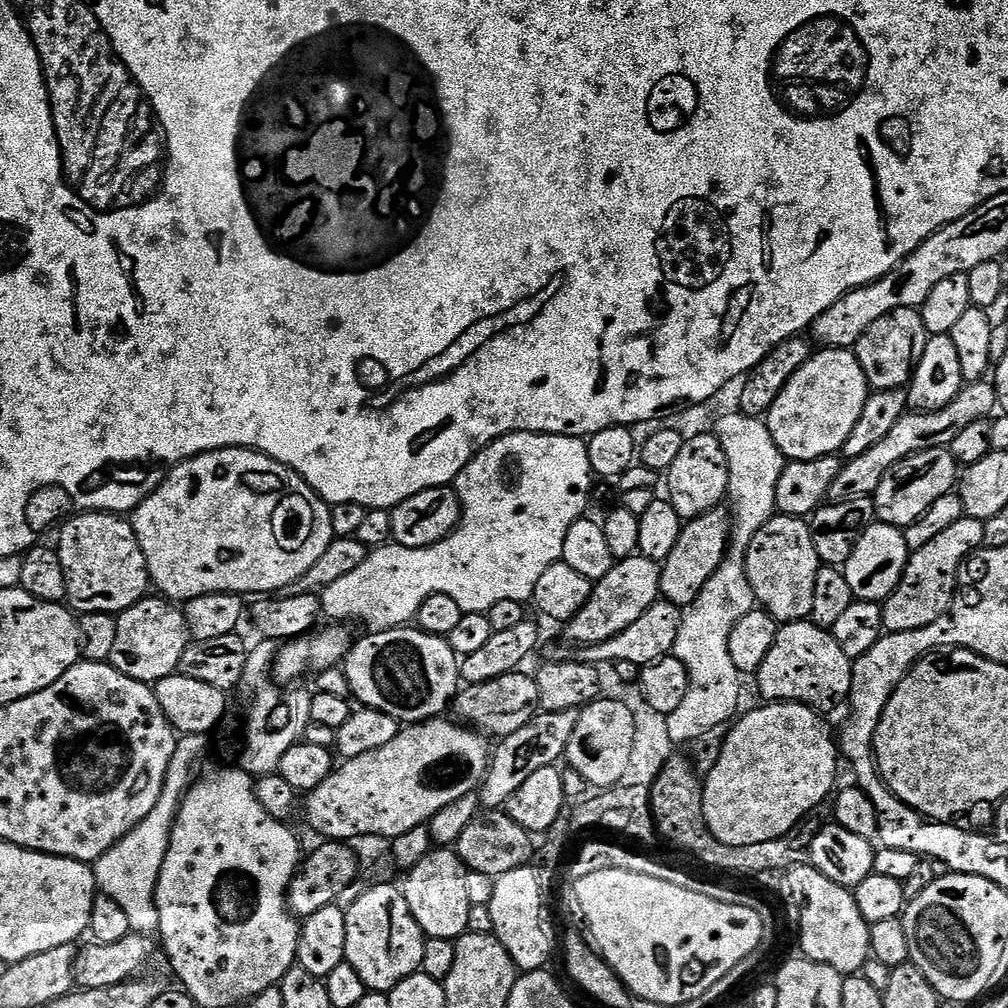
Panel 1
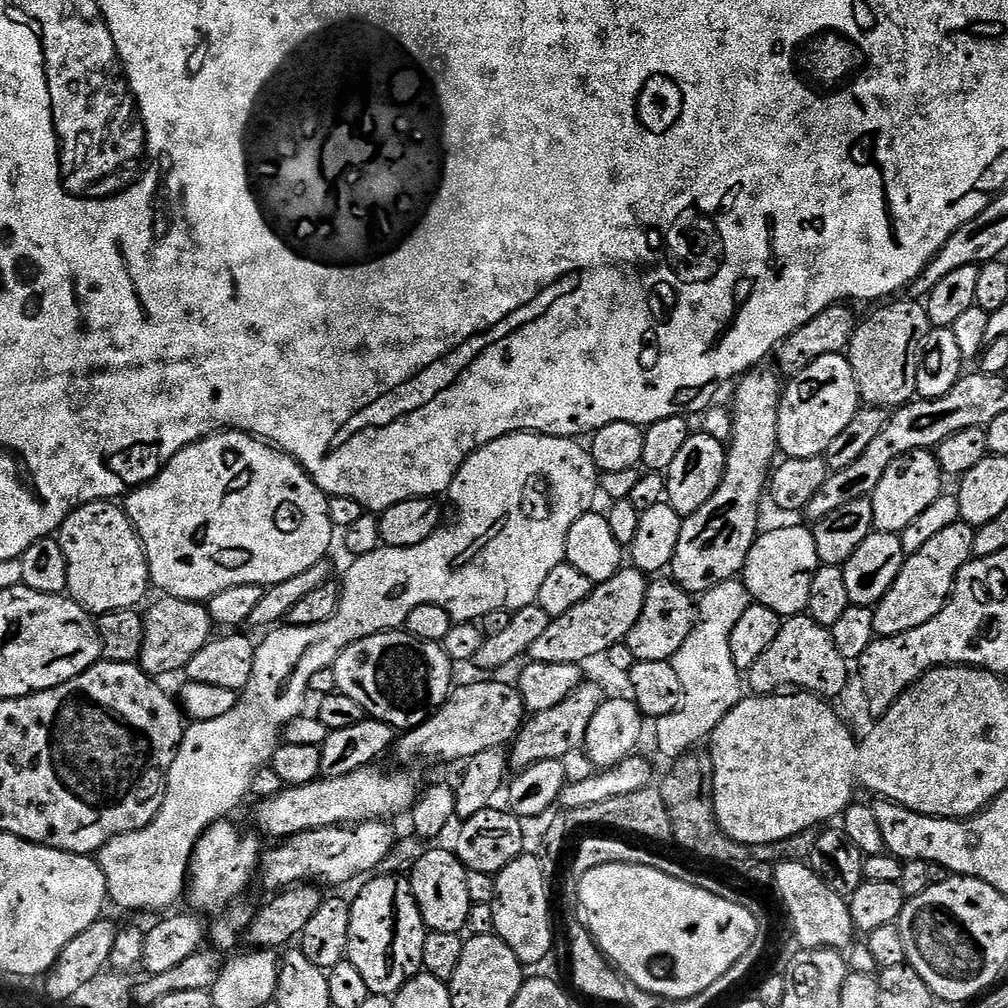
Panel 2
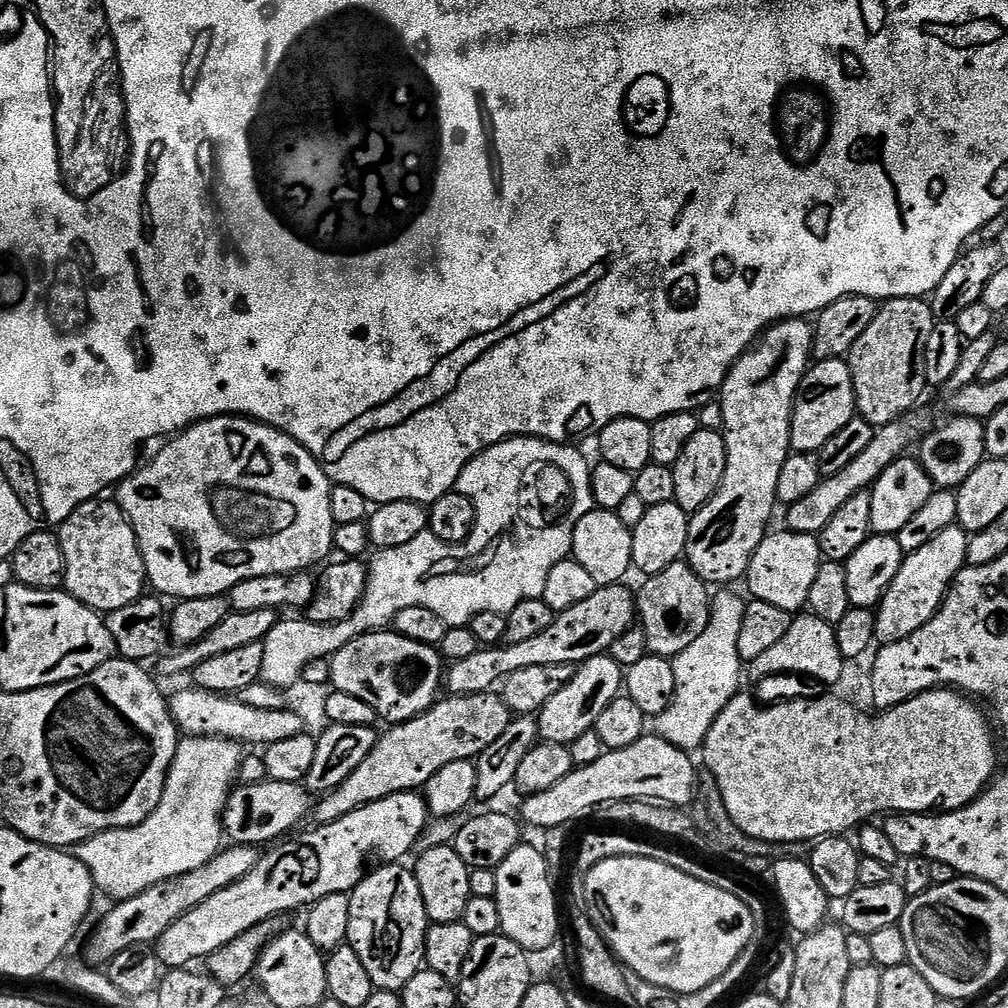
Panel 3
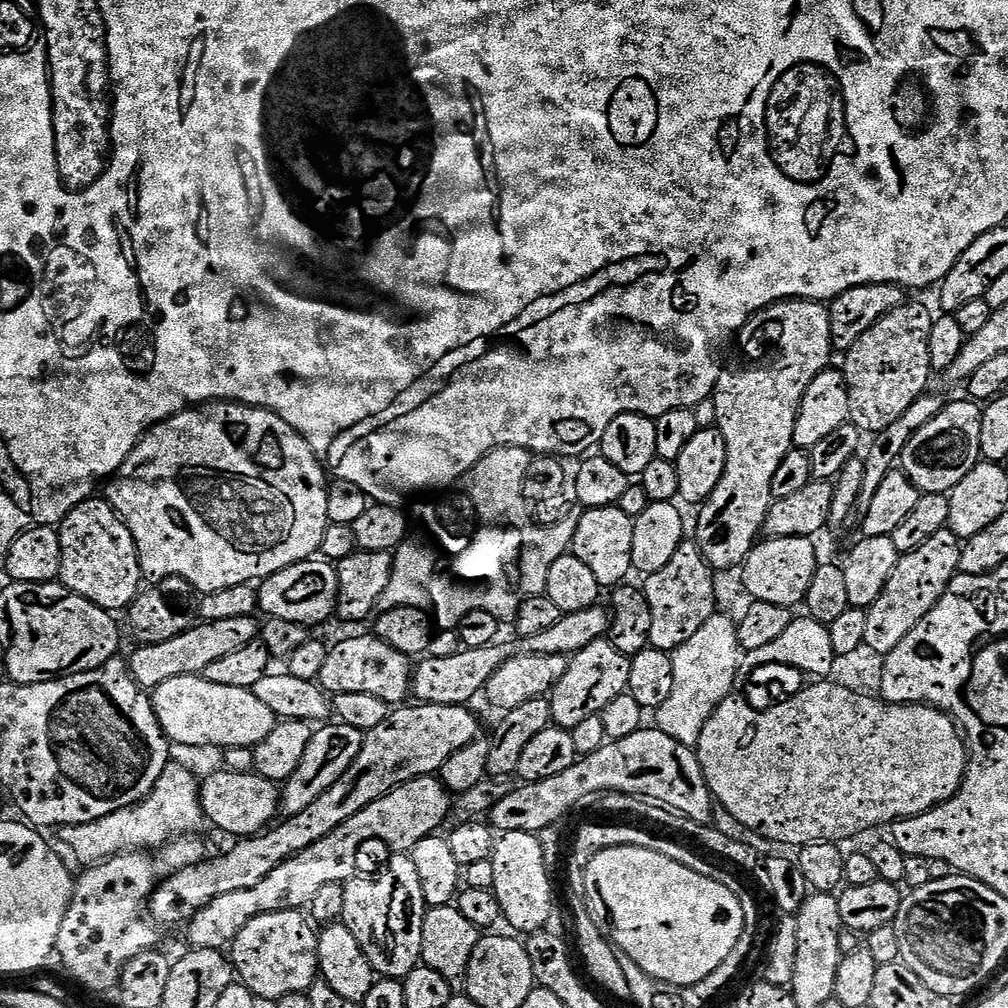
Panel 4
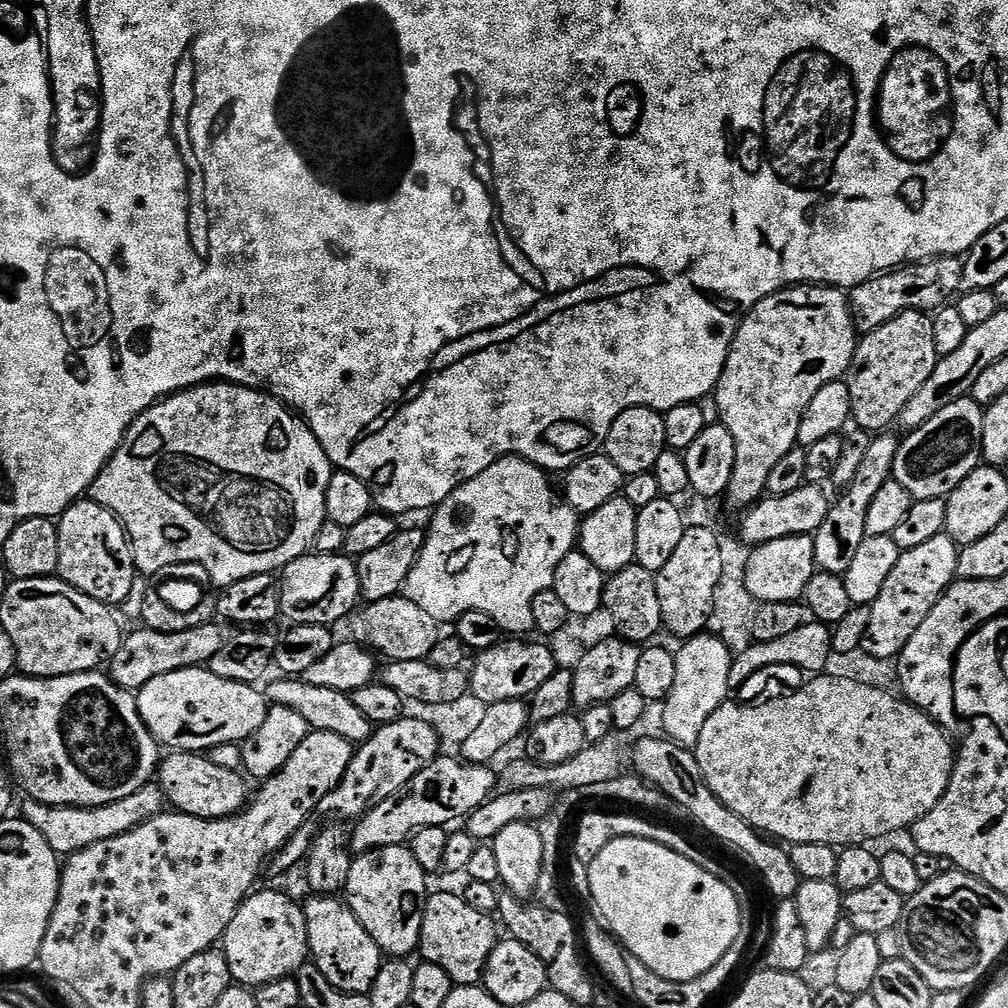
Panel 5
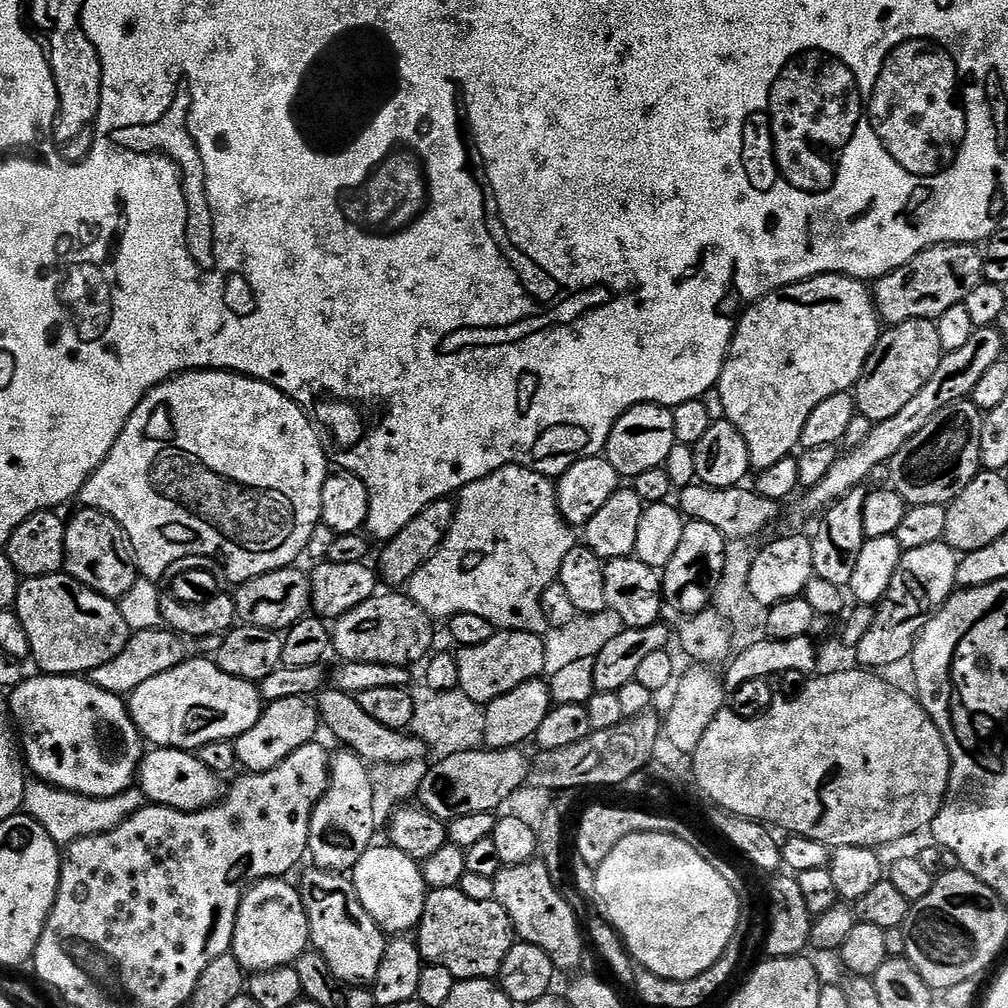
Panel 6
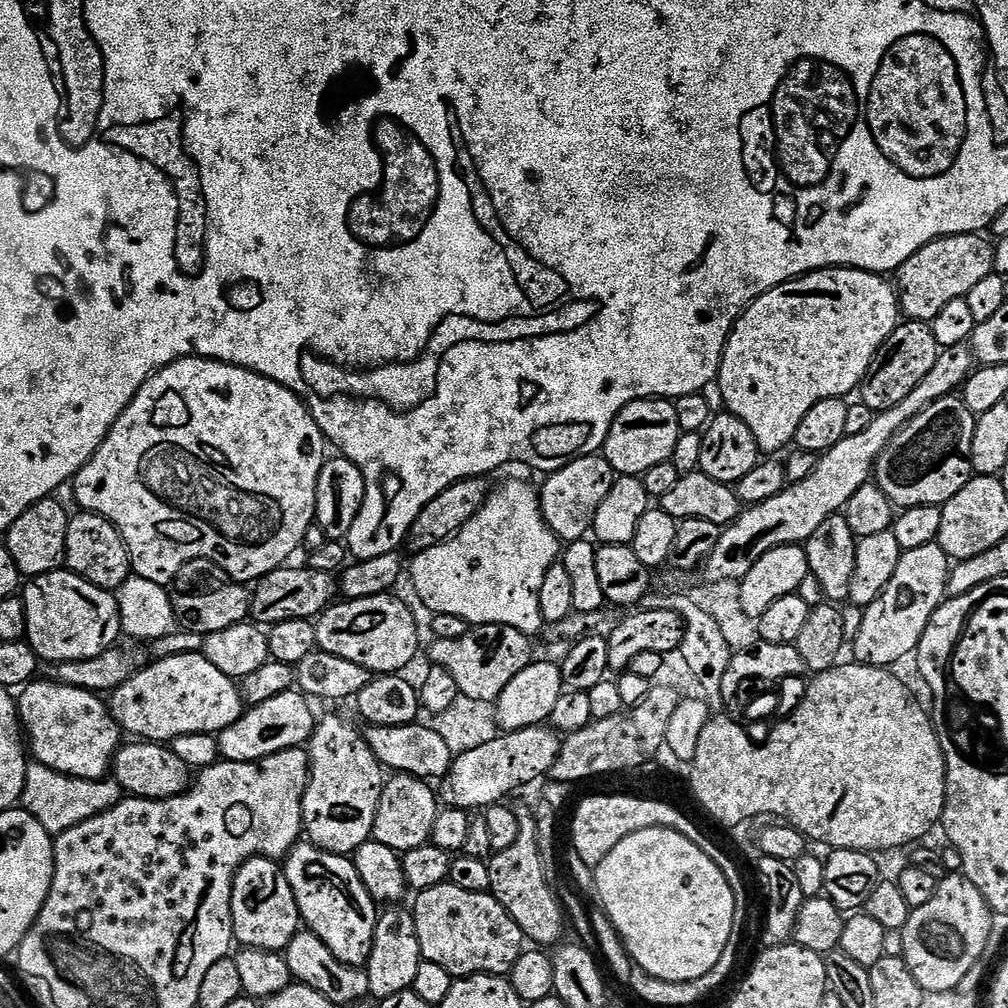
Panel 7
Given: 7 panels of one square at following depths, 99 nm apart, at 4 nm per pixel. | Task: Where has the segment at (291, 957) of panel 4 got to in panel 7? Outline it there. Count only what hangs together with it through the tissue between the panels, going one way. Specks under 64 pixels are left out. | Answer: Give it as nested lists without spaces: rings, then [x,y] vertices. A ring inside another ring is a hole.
[[[263,854],[253,856],[240,867],[232,884],[232,934],[235,943],[240,948],[283,953],[301,928],[298,902],[283,867]]]

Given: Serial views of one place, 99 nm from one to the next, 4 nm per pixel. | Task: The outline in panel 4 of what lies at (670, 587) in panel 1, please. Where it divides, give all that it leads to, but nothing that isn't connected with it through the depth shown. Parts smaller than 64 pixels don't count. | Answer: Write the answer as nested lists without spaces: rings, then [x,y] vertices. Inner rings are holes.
[[[781,300],[756,312],[738,333],[732,361],[723,365],[716,383],[716,427],[726,442],[726,470],[714,494],[704,501],[696,520],[694,539],[706,562],[713,568],[740,568],[756,547],[764,531],[766,514],[772,505],[774,473],[782,458],[792,451],[794,426],[806,390],[818,374],[829,371],[834,354],[829,309],[819,300]]]

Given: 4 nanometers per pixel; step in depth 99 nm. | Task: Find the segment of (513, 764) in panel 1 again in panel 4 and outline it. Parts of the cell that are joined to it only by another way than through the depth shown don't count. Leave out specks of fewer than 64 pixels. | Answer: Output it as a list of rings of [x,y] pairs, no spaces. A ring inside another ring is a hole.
[[[608,638],[592,642],[586,646],[586,650],[569,659],[566,674],[562,674],[562,682],[558,682],[558,686],[551,690],[552,724],[571,730],[586,722],[586,718],[599,716],[602,709],[614,702],[614,698],[627,693],[629,682],[629,656],[620,653]]]

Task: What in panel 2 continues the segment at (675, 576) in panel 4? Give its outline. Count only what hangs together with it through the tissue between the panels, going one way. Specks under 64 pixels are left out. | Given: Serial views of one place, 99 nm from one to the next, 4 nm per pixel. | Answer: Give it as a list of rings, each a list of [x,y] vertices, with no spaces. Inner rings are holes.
[[[665,578],[657,582],[649,583],[646,602],[642,606],[642,614],[630,630],[626,641],[626,648],[633,652],[633,659],[642,662],[662,662],[672,660],[678,650],[690,638],[690,634],[696,628],[698,619],[698,604],[693,593],[681,588],[675,580]]]

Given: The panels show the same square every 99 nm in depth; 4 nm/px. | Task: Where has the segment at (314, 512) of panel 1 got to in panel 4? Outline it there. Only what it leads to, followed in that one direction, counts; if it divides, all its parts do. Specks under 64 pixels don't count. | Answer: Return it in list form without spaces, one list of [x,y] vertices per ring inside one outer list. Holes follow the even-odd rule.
[[[213,402],[184,409],[169,420],[155,424],[145,432],[143,438],[134,446],[134,450],[120,467],[120,471],[111,477],[107,485],[106,499],[114,511],[119,514],[136,543],[140,570],[145,581],[172,580],[177,576],[197,588],[197,593],[207,594],[226,590],[230,586],[252,584],[265,580],[270,574],[286,566],[294,566],[303,560],[313,559],[321,551],[323,536],[330,523],[328,519],[329,477],[321,461],[316,459],[310,446],[278,414],[267,412],[264,408],[251,408],[248,404],[235,402]]]

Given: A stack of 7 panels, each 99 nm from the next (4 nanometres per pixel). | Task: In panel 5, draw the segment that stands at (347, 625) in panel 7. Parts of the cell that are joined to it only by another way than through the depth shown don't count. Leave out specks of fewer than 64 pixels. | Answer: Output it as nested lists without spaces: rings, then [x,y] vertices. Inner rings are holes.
[[[403,594],[361,607],[351,624],[351,639],[363,649],[371,650],[377,657],[385,656],[383,659],[388,662],[427,660],[430,650],[434,650],[434,646],[442,638],[438,621],[430,618],[430,614],[422,610],[422,606],[414,606],[414,602],[410,602]]]

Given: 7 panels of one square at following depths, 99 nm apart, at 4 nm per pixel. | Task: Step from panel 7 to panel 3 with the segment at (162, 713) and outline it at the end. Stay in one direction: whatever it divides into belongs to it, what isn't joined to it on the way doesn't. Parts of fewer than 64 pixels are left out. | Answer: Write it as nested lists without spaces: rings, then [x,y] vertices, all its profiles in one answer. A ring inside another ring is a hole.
[[[195,686],[187,687],[170,700],[172,717],[184,736],[218,736],[222,740],[234,740],[244,746],[267,746],[301,736],[307,729],[303,718],[291,708],[255,709],[254,706],[243,705],[228,694],[204,692]]]

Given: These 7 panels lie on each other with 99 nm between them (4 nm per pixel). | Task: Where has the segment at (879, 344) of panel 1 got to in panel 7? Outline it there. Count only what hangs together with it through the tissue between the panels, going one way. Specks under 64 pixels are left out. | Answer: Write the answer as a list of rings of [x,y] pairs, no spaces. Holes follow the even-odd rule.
[[[919,320],[902,322],[886,338],[886,342],[878,350],[870,370],[864,376],[864,382],[858,389],[859,399],[866,406],[870,406],[872,413],[885,412],[890,406],[898,406],[930,370],[934,370],[934,362],[941,354],[940,343],[934,338],[931,327]]]

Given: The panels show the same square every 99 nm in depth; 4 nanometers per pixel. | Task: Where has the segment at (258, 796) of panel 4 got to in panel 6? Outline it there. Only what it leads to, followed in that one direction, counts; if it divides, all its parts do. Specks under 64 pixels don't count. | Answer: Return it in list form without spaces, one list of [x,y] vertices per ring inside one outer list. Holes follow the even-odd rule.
[[[153,747],[145,751],[140,761],[138,787],[145,801],[161,808],[173,808],[183,812],[197,812],[210,808],[222,796],[221,777],[200,761],[196,752],[185,752],[183,748]]]

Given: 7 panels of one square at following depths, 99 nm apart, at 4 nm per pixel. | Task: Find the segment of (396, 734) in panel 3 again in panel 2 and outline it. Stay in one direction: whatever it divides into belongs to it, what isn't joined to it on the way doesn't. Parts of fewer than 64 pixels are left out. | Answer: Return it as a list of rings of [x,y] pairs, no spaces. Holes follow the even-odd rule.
[[[484,678],[481,684],[464,684],[455,689],[428,720],[405,731],[395,741],[394,753],[401,765],[412,766],[415,760],[460,760],[467,762],[482,750],[503,748],[515,740],[526,720],[526,709],[519,687],[499,684],[496,678]]]

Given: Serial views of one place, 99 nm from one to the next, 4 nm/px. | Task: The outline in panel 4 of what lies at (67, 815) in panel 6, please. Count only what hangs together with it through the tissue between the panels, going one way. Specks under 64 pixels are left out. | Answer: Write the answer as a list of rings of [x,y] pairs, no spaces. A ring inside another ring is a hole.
[[[169,762],[162,770],[154,790],[135,804],[132,808],[118,810],[114,814],[106,814],[106,818],[98,818],[98,822],[86,822],[82,826],[66,826],[59,829],[58,836],[66,847],[72,851],[74,859],[80,866],[91,866],[101,864],[103,860],[108,860],[111,856],[117,856],[123,852],[135,852],[137,850],[159,850],[169,843],[173,838],[199,833],[200,827],[205,827],[204,811],[200,805],[200,785],[201,781],[196,780],[192,772],[187,772],[182,765],[176,762]]]

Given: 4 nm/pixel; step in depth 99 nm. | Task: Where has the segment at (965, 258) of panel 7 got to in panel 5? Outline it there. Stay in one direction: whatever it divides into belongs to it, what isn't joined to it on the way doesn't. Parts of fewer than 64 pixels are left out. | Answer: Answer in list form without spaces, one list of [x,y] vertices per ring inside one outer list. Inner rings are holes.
[[[942,256],[873,276],[847,293],[853,326],[856,327],[857,333],[867,334],[878,330],[878,326],[886,326],[886,322],[898,318],[898,314],[903,312],[935,313],[961,291],[963,269],[963,263],[957,257]]]

